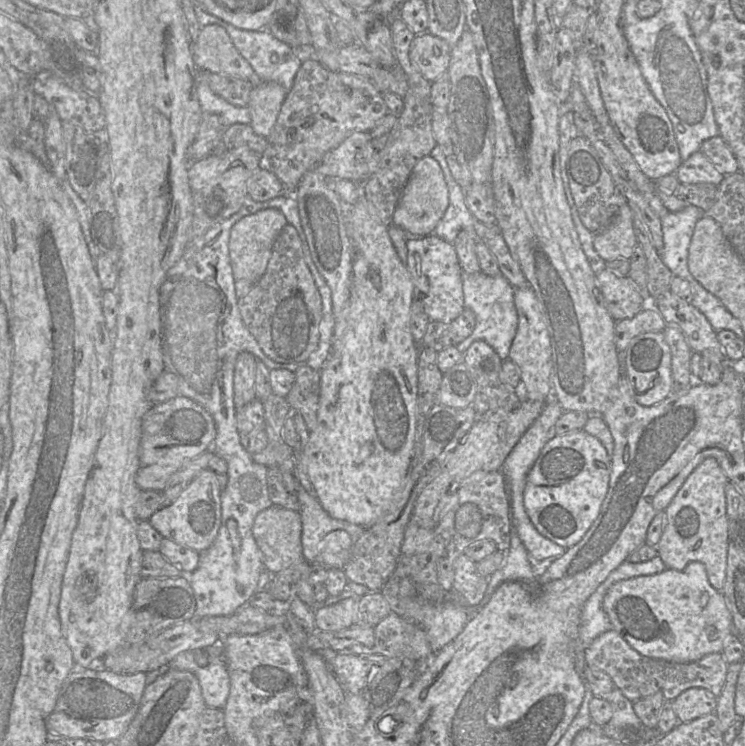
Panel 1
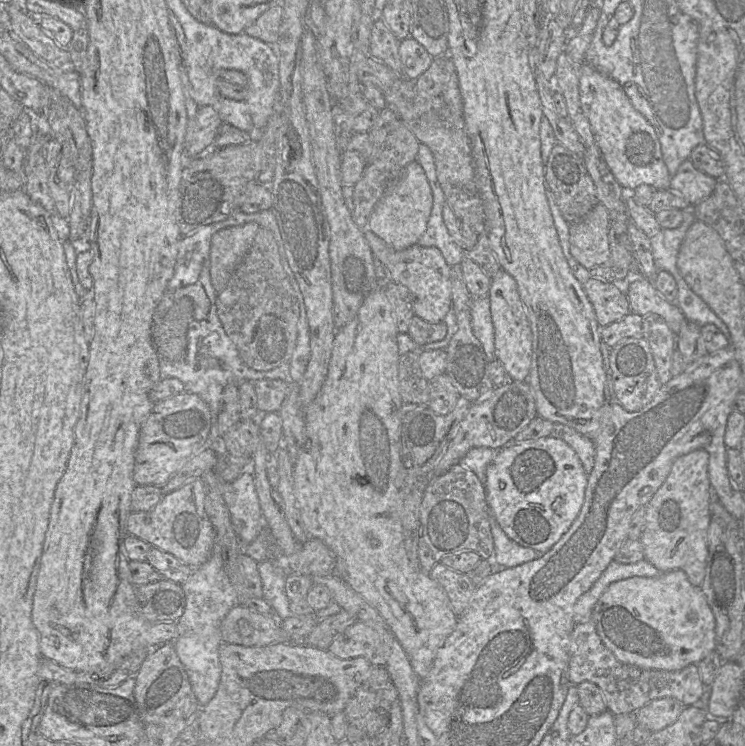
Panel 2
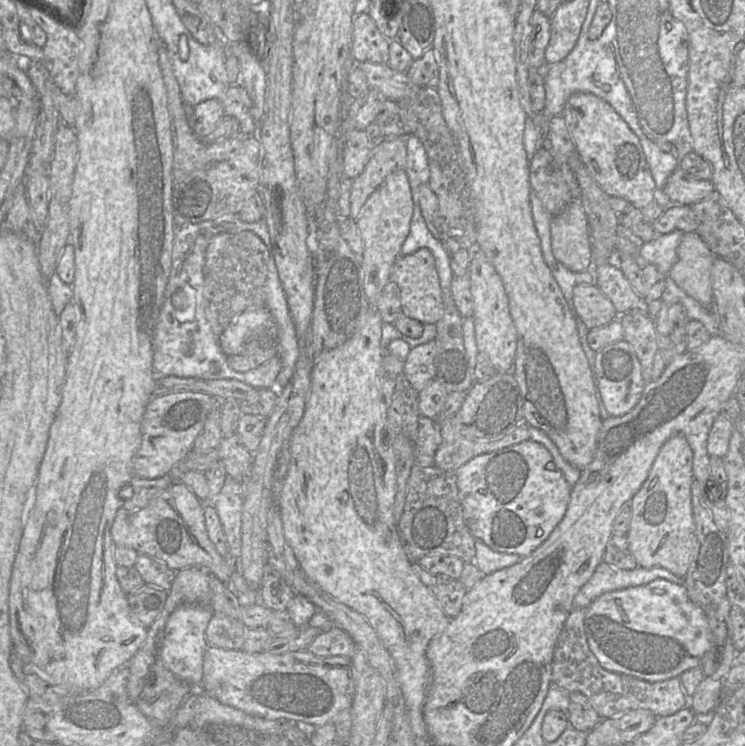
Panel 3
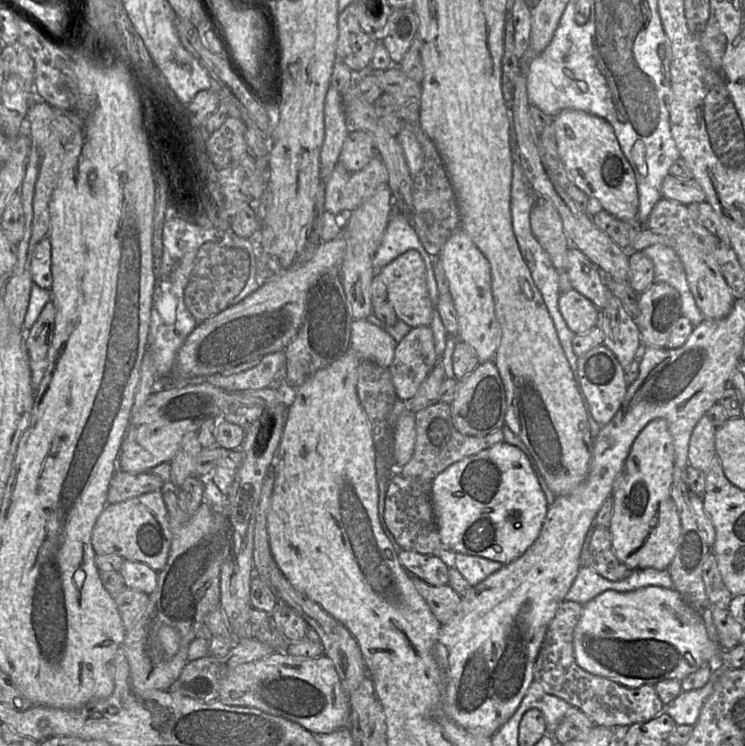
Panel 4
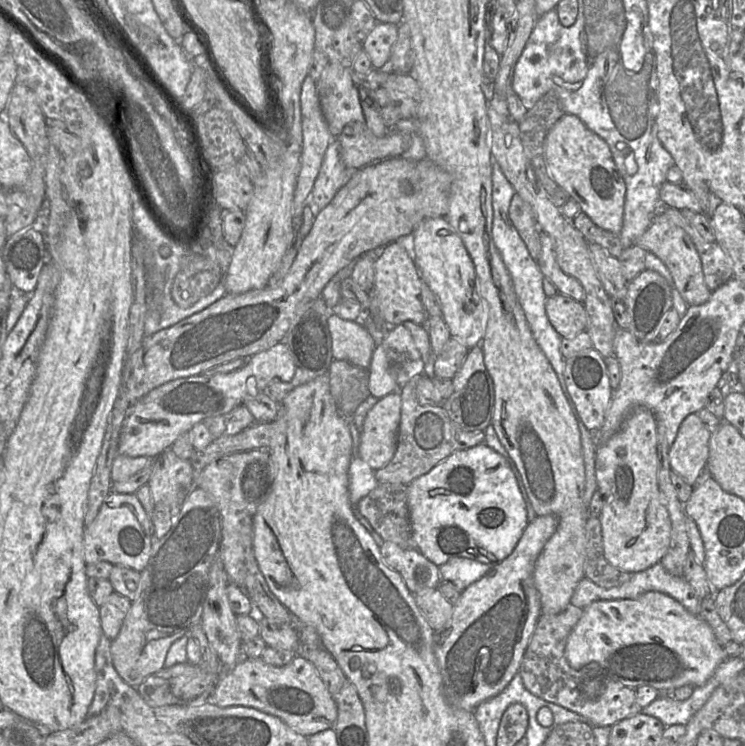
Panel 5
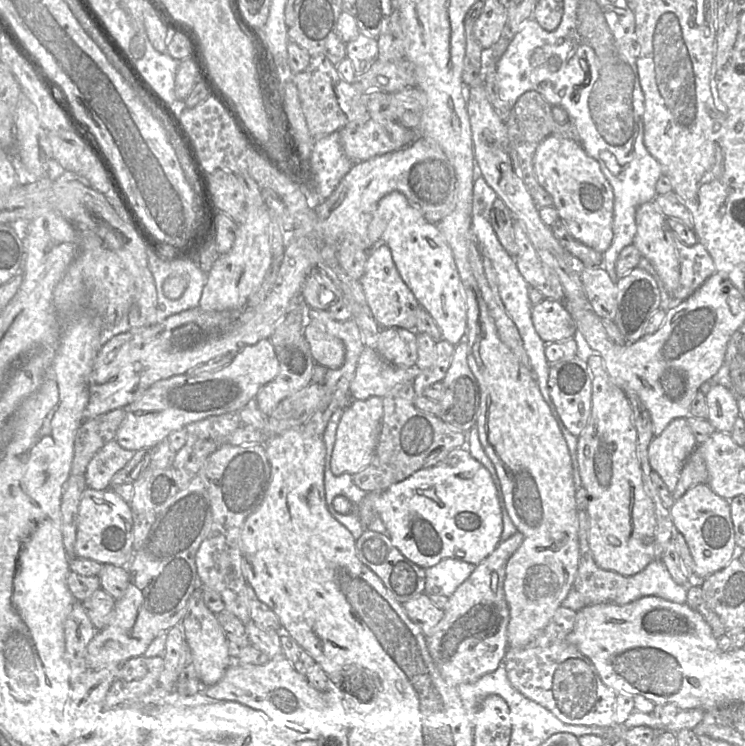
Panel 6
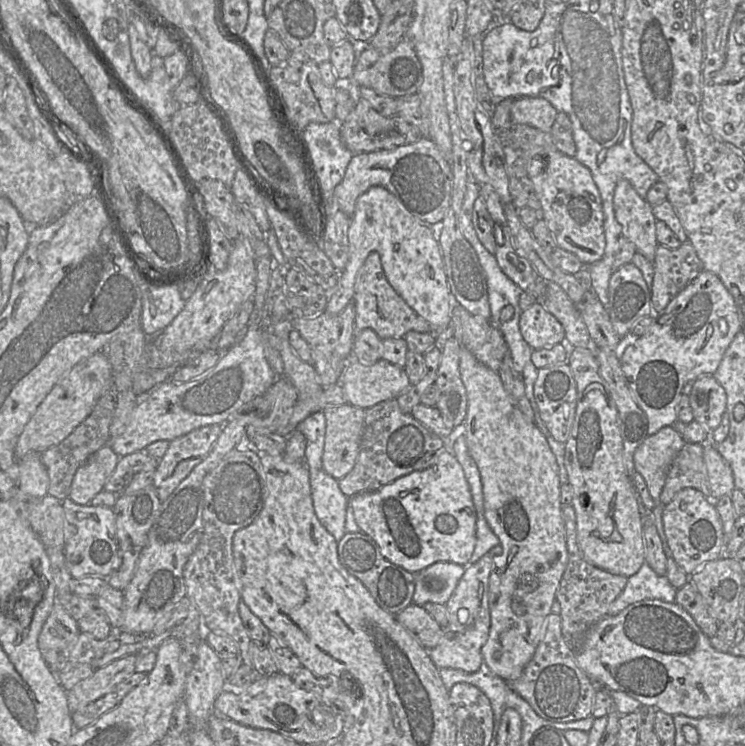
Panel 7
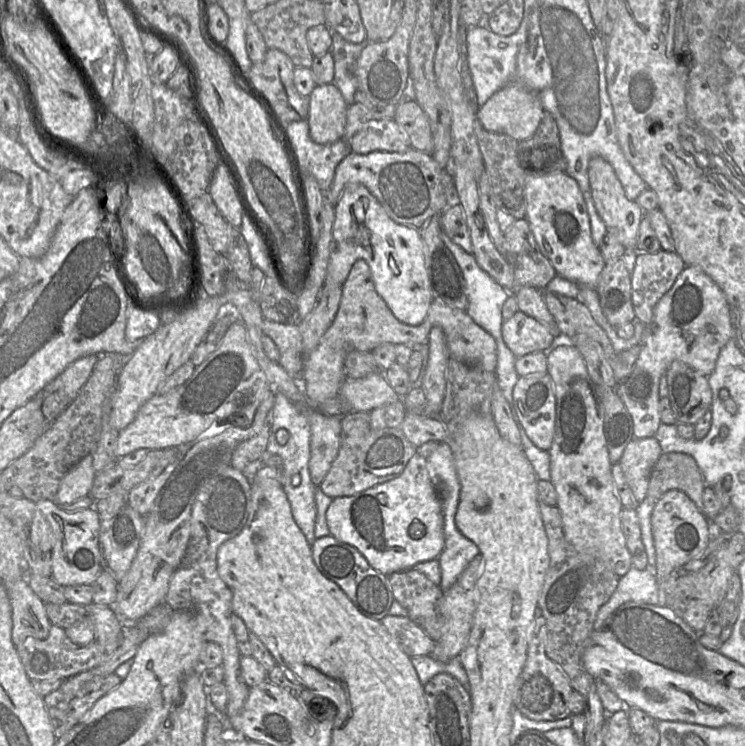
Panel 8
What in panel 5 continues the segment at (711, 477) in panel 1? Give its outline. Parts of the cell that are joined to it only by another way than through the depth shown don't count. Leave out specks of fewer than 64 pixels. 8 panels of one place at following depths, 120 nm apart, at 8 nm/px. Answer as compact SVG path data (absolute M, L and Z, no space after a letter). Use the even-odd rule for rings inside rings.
M637 408L628 415L611 438L596 449L596 483L605 499L598 518L602 527L604 556L612 566L632 574L660 563L671 540L671 519L658 486L657 444L656 417L646 408Z

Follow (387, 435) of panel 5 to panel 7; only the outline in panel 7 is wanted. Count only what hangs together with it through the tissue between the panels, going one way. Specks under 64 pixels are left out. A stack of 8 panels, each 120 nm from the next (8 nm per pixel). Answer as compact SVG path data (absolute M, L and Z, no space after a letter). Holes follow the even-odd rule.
M344 404L322 412L326 419L322 468L340 480L355 465L364 431L365 409Z

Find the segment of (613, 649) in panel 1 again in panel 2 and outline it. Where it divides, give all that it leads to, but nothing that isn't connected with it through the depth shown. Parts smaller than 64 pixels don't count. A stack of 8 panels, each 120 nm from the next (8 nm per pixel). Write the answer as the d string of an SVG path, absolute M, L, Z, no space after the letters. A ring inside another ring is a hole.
M591 619L577 622L572 631L568 680L573 686L585 681L596 684L603 694L606 709L614 716L632 713L665 697L674 698L684 707L689 707L705 694L707 688L700 678L697 664L677 671L665 671L644 669L619 661L604 645Z

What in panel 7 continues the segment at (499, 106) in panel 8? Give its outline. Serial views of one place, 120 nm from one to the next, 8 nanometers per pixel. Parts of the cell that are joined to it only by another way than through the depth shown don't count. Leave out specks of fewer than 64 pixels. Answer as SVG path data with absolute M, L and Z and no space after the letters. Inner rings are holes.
M518 97L513 99L510 109L511 120L549 132L559 112L542 98Z

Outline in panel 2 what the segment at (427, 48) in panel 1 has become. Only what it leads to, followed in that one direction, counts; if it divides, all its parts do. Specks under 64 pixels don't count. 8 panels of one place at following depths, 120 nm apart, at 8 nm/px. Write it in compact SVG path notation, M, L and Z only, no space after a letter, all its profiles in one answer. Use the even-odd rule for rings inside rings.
M412 37L401 40L399 57L401 62L401 75L411 80L415 80L423 74L434 60L434 57Z

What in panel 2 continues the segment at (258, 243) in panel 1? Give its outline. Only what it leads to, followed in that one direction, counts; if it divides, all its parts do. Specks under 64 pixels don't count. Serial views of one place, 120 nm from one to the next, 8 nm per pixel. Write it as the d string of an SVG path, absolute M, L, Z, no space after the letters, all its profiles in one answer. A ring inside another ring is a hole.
M255 222L227 227L214 234L210 252L211 284L216 292L228 284L232 273L253 244L261 227Z

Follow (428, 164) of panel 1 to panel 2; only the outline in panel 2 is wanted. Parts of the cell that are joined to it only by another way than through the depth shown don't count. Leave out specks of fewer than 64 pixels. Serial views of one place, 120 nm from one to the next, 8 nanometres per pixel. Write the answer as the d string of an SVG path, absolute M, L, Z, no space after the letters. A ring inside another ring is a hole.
M414 160L388 186L366 226L390 248L401 251L417 243L426 230L434 204L432 189L422 166Z

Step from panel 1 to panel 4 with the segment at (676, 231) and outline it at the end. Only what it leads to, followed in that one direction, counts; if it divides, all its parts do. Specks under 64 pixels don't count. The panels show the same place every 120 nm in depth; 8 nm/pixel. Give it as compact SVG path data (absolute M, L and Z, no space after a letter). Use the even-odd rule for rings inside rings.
M655 244L641 250L653 263L655 280L685 292L688 287L684 267L675 251L666 245Z

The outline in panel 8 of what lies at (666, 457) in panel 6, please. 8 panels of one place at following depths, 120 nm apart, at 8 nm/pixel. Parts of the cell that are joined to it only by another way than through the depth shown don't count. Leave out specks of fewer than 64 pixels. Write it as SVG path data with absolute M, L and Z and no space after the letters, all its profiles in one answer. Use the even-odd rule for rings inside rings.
M654 436L634 439L624 449L618 464L639 503L648 495L651 470L662 454Z

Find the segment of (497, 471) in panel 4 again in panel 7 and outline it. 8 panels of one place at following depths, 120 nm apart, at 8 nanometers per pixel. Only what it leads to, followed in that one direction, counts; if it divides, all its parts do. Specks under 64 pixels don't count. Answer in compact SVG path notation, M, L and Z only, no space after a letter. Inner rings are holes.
M444 449L437 453L437 463L421 471L411 472L377 491L349 498L350 509L360 532L371 537L382 555L392 564L418 573L436 562L470 564L476 544L477 515L464 470L456 457Z

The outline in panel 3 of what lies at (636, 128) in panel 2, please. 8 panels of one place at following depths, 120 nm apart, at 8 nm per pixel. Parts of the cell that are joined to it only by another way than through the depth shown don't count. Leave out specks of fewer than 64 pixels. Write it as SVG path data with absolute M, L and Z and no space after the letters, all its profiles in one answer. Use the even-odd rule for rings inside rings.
M576 92L561 116L588 173L606 194L623 198L636 209L655 199L667 199L664 191L656 188L639 138L608 102L591 93Z

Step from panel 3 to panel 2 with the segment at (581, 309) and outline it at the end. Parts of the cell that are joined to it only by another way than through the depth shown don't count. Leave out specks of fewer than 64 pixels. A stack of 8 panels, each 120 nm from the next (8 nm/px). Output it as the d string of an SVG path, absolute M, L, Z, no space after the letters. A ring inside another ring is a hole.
M591 278L583 283L583 287L602 328L632 313L627 295L620 285Z

